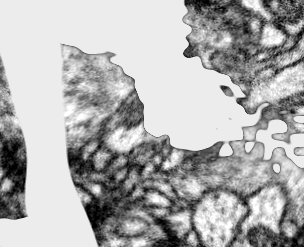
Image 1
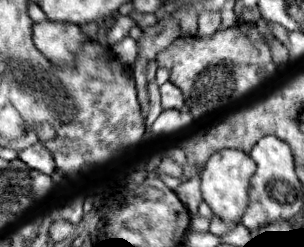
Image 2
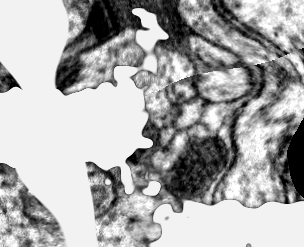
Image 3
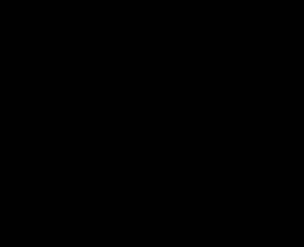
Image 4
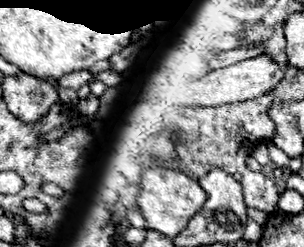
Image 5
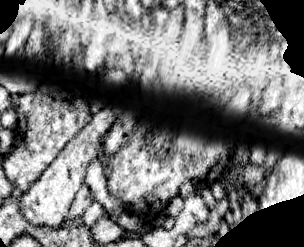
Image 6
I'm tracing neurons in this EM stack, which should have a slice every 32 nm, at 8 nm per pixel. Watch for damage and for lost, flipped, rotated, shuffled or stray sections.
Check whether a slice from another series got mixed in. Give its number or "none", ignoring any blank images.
3

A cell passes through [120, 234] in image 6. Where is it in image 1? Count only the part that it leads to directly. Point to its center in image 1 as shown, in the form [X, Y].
[272, 39]

